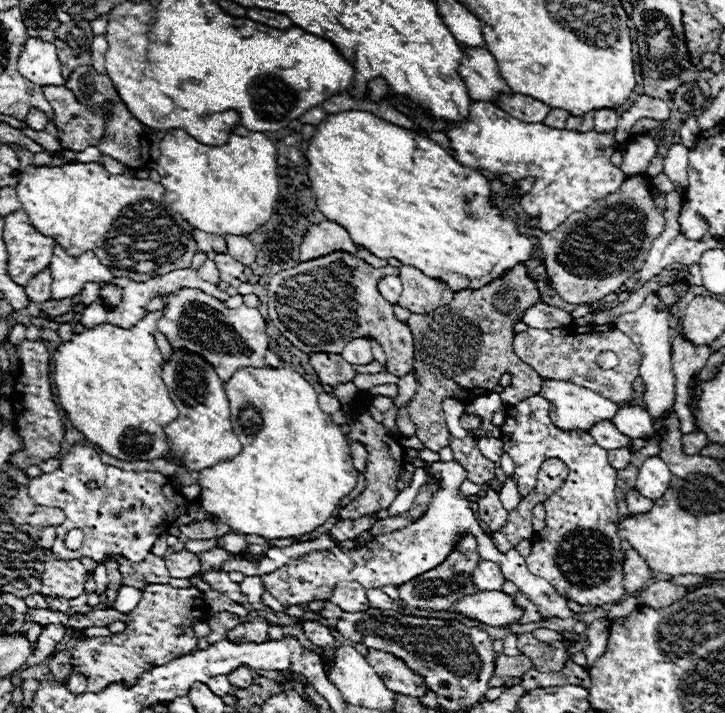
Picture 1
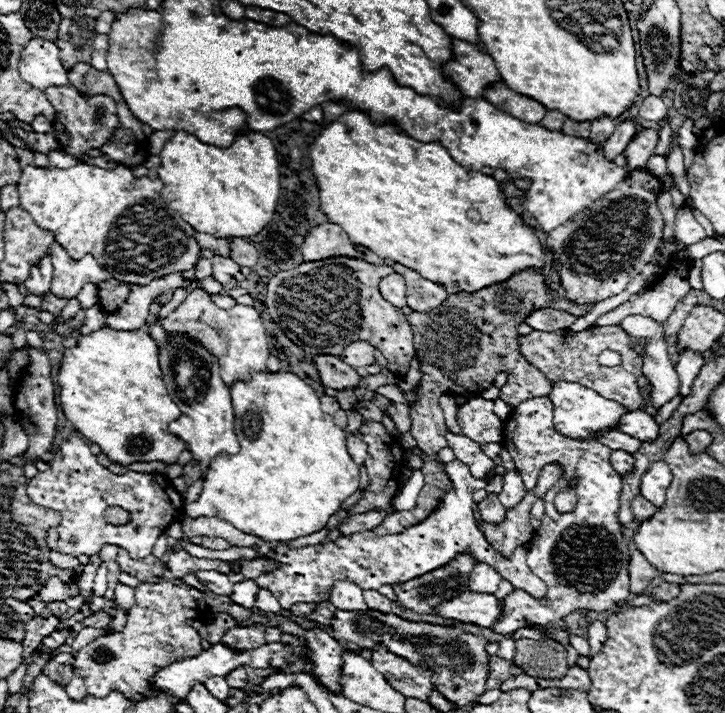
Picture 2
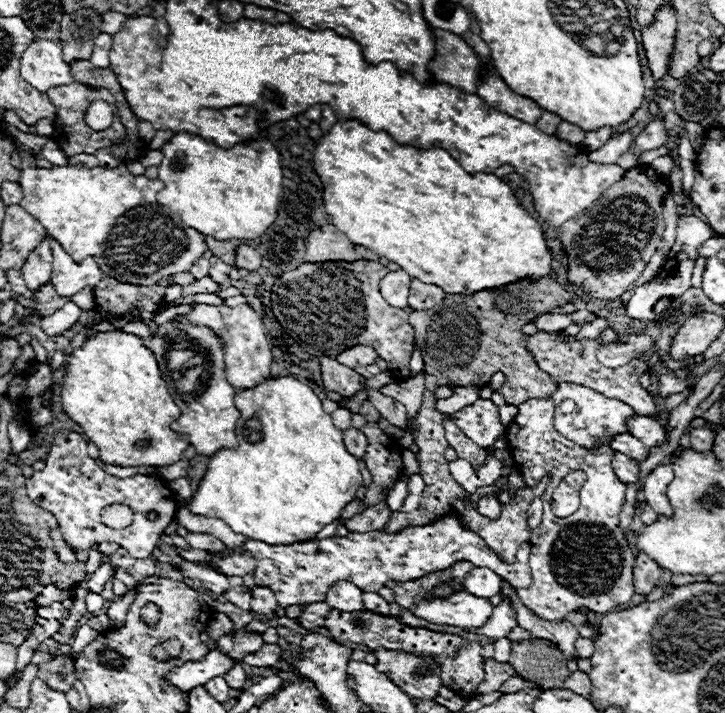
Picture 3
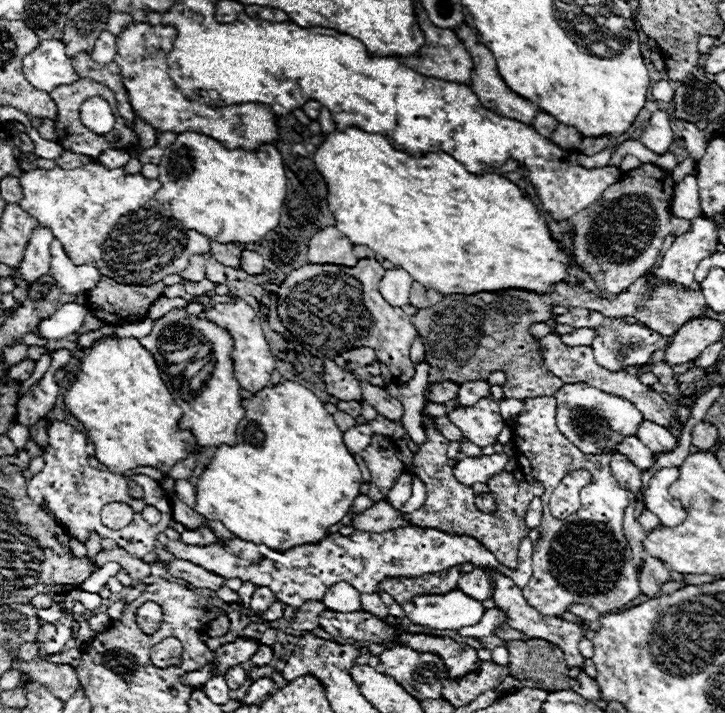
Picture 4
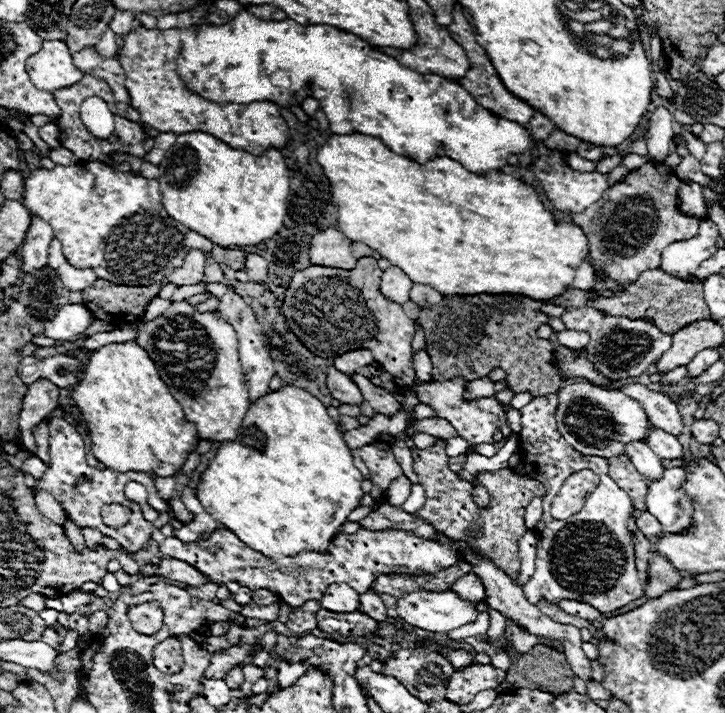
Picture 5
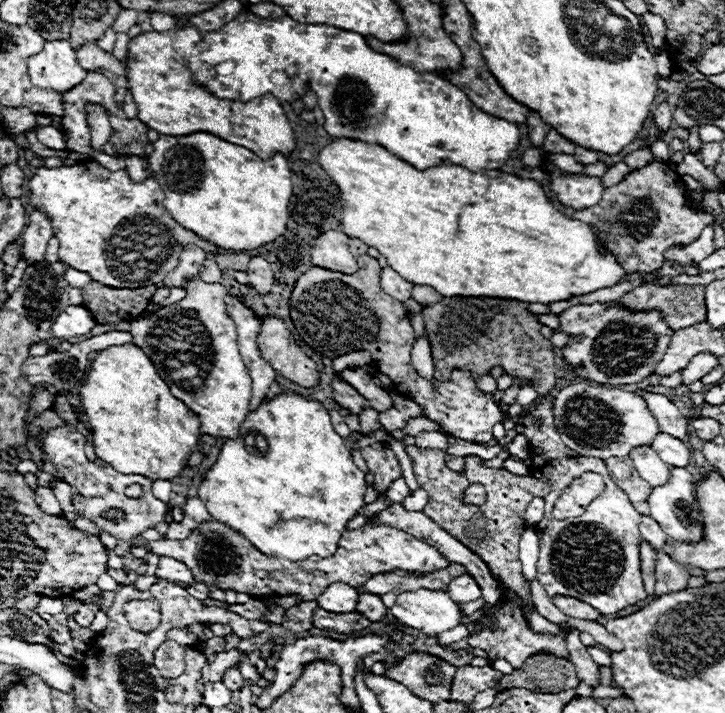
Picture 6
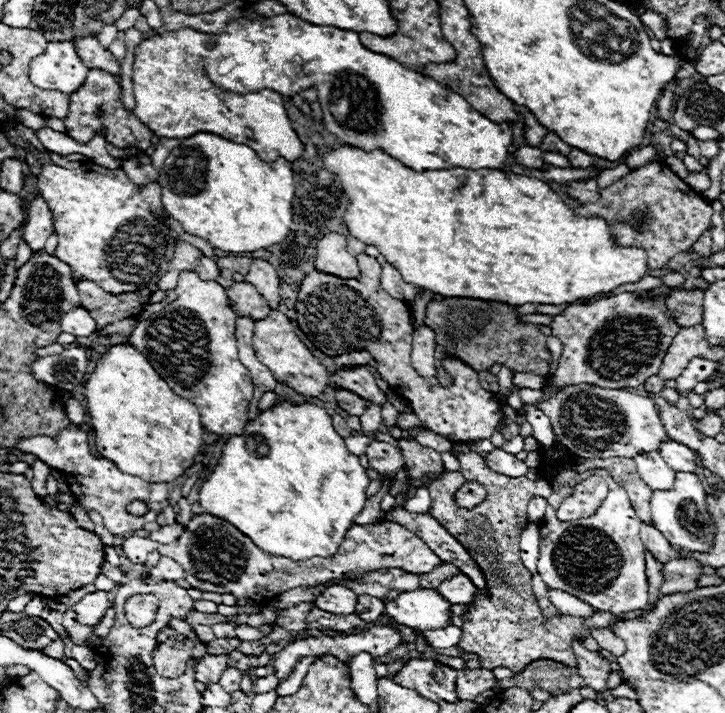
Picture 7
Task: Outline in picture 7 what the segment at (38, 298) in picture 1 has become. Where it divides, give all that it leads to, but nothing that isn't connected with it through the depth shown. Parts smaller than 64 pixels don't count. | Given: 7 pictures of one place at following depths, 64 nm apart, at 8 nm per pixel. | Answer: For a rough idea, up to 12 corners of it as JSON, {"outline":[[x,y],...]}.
{"outline":[[36,196],[28,208],[22,238],[42,252],[52,232],[52,214]]}

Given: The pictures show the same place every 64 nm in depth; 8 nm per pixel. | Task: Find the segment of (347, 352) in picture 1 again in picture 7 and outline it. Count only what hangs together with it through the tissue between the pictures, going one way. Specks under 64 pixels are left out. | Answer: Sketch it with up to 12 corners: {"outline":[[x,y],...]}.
{"outline":[[350,352],[336,356],[338,368],[366,366],[372,360],[370,352]]}

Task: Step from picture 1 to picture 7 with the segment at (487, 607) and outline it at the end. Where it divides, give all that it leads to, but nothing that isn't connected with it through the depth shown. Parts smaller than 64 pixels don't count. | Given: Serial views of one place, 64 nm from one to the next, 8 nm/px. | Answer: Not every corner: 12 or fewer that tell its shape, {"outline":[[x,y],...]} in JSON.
{"outline":[[436,590],[386,602],[398,624],[426,632],[452,626],[450,602]]}

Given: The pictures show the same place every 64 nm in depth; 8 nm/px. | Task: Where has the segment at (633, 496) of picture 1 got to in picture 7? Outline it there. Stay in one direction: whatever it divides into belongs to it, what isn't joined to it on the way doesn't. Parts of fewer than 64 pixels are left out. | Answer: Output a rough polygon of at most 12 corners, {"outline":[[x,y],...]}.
{"outline":[[642,522],[640,538],[658,562],[670,558],[672,546],[652,524]]}

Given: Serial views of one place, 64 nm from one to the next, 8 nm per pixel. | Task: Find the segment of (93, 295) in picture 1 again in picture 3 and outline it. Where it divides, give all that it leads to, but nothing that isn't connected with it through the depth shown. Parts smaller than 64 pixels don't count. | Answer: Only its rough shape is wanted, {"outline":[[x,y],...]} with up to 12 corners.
{"outline":[[92,288],[70,298],[82,310],[92,310]]}

